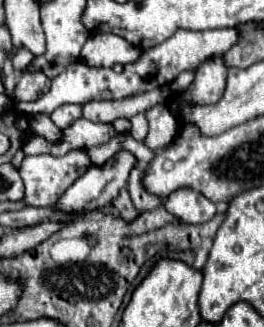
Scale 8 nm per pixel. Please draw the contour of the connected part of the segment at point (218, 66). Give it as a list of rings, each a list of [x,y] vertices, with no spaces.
[[[223,57],[207,59],[195,71],[195,79],[191,83],[191,89],[183,91],[177,97],[177,101],[173,103],[171,111],[177,113],[179,101],[191,101],[191,103],[199,103],[199,105],[213,105],[223,95],[225,79],[227,79],[227,67],[225,67]]]

